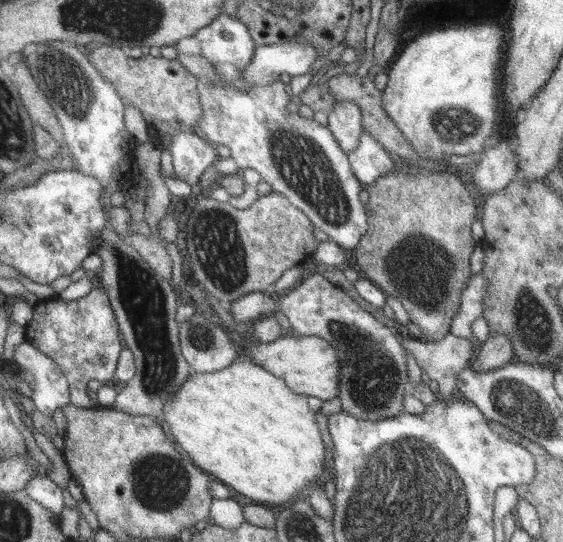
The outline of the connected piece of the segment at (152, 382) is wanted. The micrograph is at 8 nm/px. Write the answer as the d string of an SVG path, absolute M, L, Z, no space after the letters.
M105 226L92 241L93 253L99 256L102 261L102 266L94 276L96 285L107 290L121 333L124 334L125 346L133 352L136 364L135 376L119 391L114 405L110 407L128 414L144 415L154 420L163 421L164 405L180 391L181 386L193 373L192 367L187 364L181 349L179 349L177 323L175 323L177 297L173 293L174 287L171 287L171 282L159 275L131 244L123 241L119 232L112 226Z

